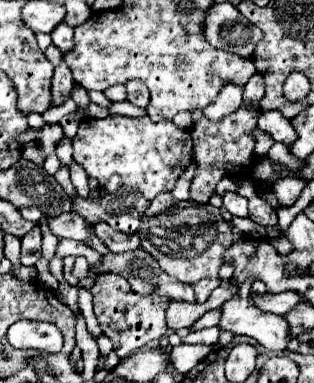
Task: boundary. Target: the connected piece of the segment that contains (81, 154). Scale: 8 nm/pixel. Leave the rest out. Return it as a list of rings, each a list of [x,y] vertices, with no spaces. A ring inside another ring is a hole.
[[[112,115],[108,119],[84,119],[74,143],[74,161],[84,167],[88,177],[94,177],[98,185],[114,193],[120,187],[132,187],[146,199],[154,199],[158,193],[170,191],[180,173],[192,161],[192,137],[188,131],[178,129],[172,121],[152,123],[148,117],[130,119]]]

